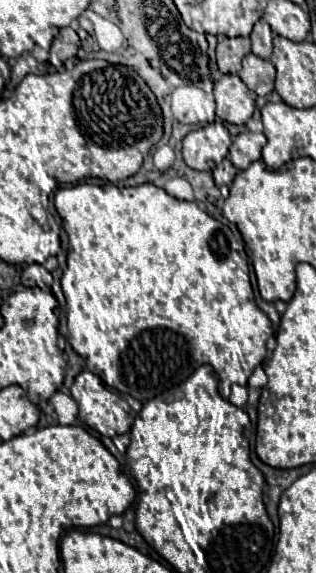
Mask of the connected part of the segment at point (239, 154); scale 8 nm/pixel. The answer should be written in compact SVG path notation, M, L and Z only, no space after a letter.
M254 132L238 134L230 146L230 162L238 170L248 168L252 162L260 160L260 152L262 152L264 144L266 144L264 134L254 134Z

